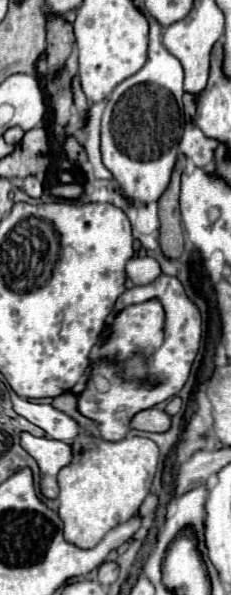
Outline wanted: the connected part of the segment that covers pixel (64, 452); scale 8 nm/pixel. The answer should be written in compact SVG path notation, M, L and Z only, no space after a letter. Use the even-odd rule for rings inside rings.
M21 433L21 447L37 461L41 469L41 493L47 499L55 499L59 493L57 473L61 467L71 463L71 445L65 441L49 437L33 437L31 433Z

